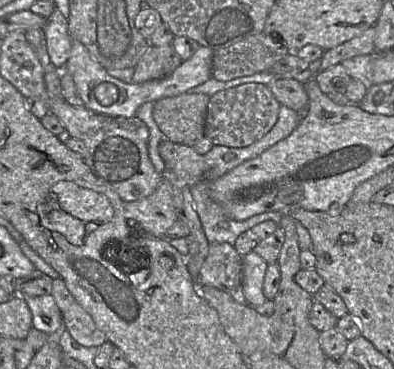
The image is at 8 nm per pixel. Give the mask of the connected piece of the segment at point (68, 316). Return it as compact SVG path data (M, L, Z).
M61 278L53 279L51 296L60 309L66 330L75 341L86 347L100 347L107 342L105 334L78 304Z

